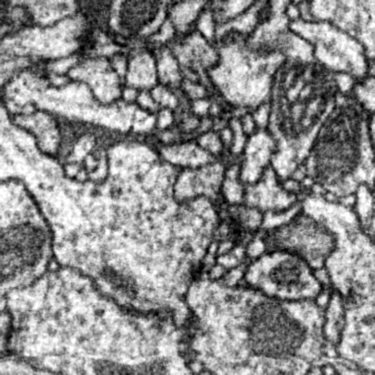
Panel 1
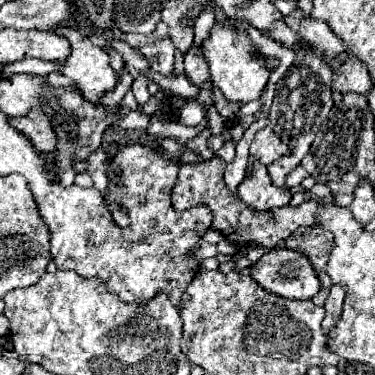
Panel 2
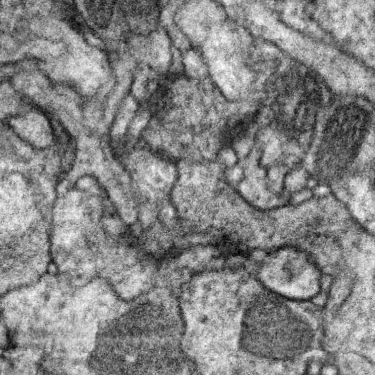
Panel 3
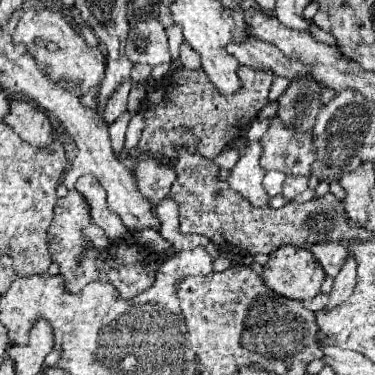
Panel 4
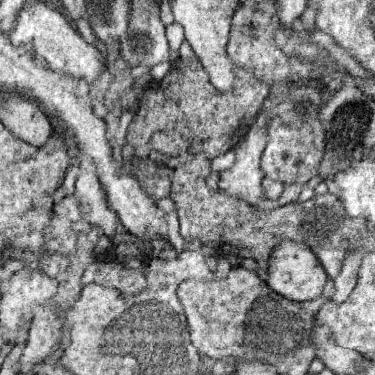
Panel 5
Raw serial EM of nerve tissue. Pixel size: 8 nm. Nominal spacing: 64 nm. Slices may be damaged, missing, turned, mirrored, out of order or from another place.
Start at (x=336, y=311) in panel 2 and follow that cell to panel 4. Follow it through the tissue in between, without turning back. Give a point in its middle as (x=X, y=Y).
(x=344, y=285)

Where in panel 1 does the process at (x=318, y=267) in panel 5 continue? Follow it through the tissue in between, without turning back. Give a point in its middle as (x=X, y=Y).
(x=283, y=275)

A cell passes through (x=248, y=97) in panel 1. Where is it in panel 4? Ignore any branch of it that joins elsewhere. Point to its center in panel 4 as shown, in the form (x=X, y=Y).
(x=208, y=26)

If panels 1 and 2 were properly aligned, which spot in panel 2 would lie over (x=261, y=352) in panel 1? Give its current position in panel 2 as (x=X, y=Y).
(x=261, y=352)

